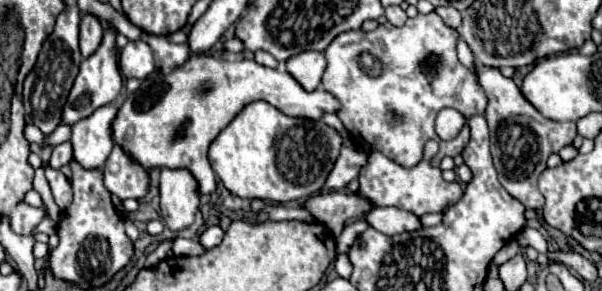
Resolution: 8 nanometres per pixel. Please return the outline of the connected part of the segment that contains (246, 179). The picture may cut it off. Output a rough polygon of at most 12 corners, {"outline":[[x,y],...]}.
{"outline":[[253,101],[209,163],[233,195],[325,185],[341,135]]}

